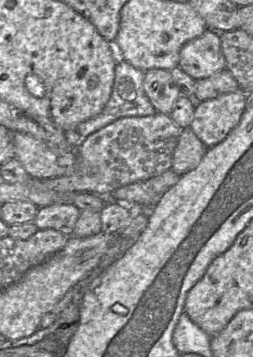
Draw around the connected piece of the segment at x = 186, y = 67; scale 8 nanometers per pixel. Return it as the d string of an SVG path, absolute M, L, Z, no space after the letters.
M208 28L202 35L186 42L180 50L178 66L194 80L208 78L225 69L226 61L222 53L220 33Z

